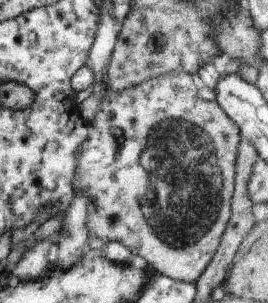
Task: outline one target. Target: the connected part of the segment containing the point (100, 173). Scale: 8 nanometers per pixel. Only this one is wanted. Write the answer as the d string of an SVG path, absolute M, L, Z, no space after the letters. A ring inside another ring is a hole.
M171 72L144 80L135 86L124 88L121 92L105 91L96 107L93 120L89 122L89 131L86 139L78 146L74 154L76 167L72 178L72 190L83 193L90 201L95 202L94 212L90 215L93 220L86 218L88 236L96 236L105 241L117 241L129 250L132 255L141 256L146 260L149 268L167 276L174 281L190 283L205 270L220 243L221 233L229 220L230 204L234 191L234 176L237 145L240 141L240 130L226 115L226 112L216 101L203 100L197 96L199 82L196 76L185 72Z

